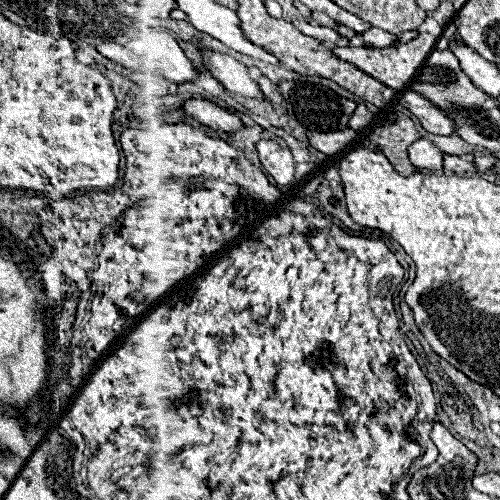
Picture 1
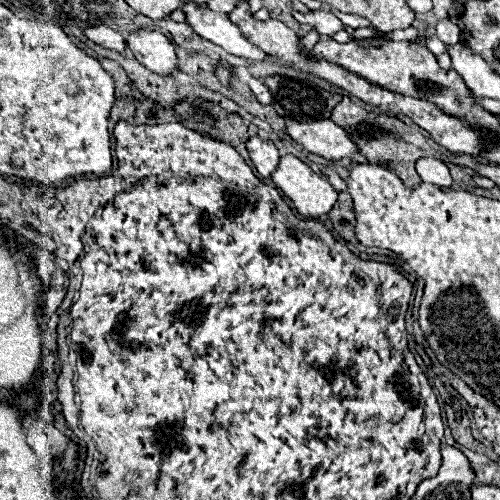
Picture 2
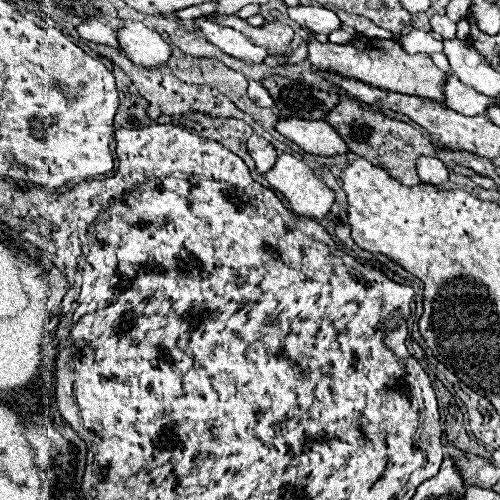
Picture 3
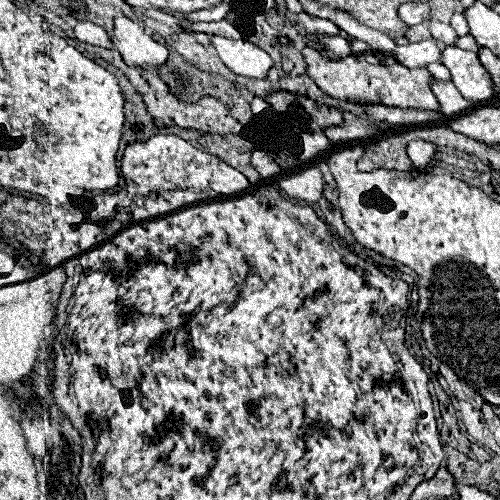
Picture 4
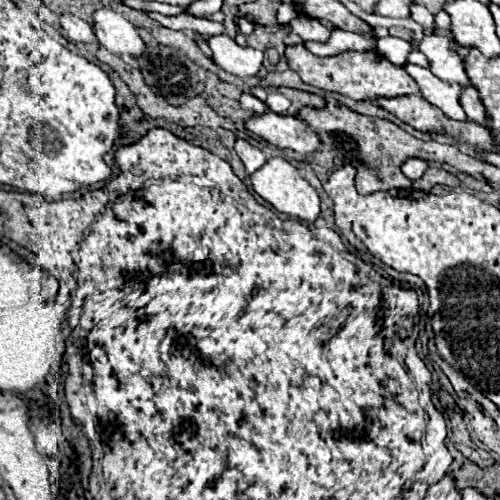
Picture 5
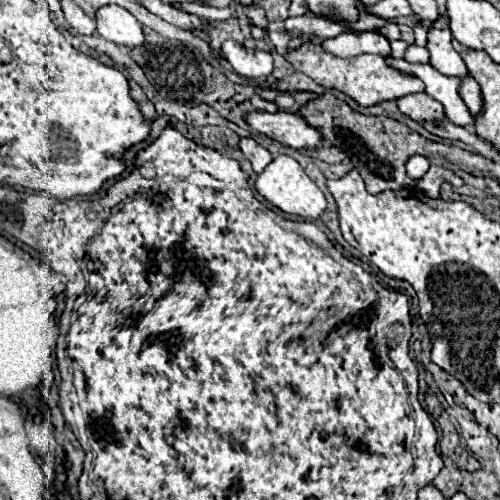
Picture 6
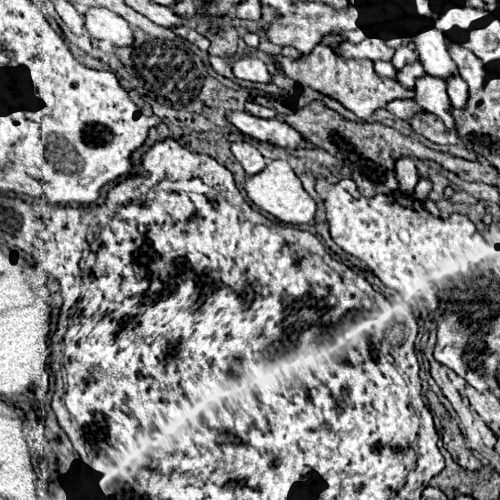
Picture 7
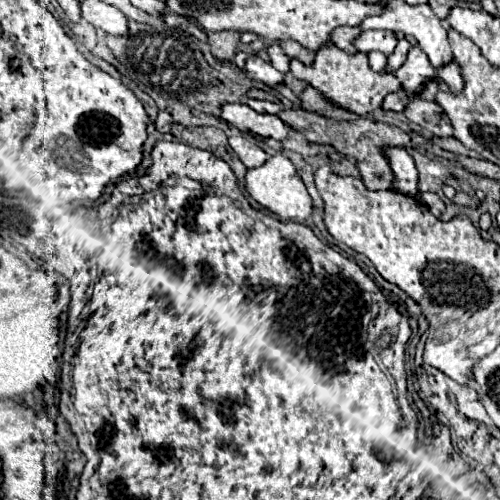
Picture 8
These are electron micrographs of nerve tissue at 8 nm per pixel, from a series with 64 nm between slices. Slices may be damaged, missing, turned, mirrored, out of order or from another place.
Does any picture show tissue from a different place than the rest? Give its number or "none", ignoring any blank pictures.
none

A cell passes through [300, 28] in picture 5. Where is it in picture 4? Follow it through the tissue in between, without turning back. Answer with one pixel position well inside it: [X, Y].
[339, 46]

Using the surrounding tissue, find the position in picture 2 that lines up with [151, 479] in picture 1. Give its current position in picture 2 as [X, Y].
[159, 483]

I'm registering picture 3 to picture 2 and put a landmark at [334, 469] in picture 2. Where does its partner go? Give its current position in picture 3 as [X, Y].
[334, 469]

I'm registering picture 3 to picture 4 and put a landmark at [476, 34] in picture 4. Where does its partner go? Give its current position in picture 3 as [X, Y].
[472, 23]

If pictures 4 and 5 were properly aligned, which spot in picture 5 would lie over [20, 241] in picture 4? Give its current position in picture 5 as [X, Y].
[8, 234]

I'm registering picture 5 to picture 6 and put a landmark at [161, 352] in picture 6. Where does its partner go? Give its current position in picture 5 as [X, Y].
[169, 350]

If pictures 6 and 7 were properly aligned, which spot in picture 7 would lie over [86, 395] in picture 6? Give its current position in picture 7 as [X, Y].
[81, 398]

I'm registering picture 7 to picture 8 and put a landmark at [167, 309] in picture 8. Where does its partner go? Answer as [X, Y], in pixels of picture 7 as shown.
[157, 310]

